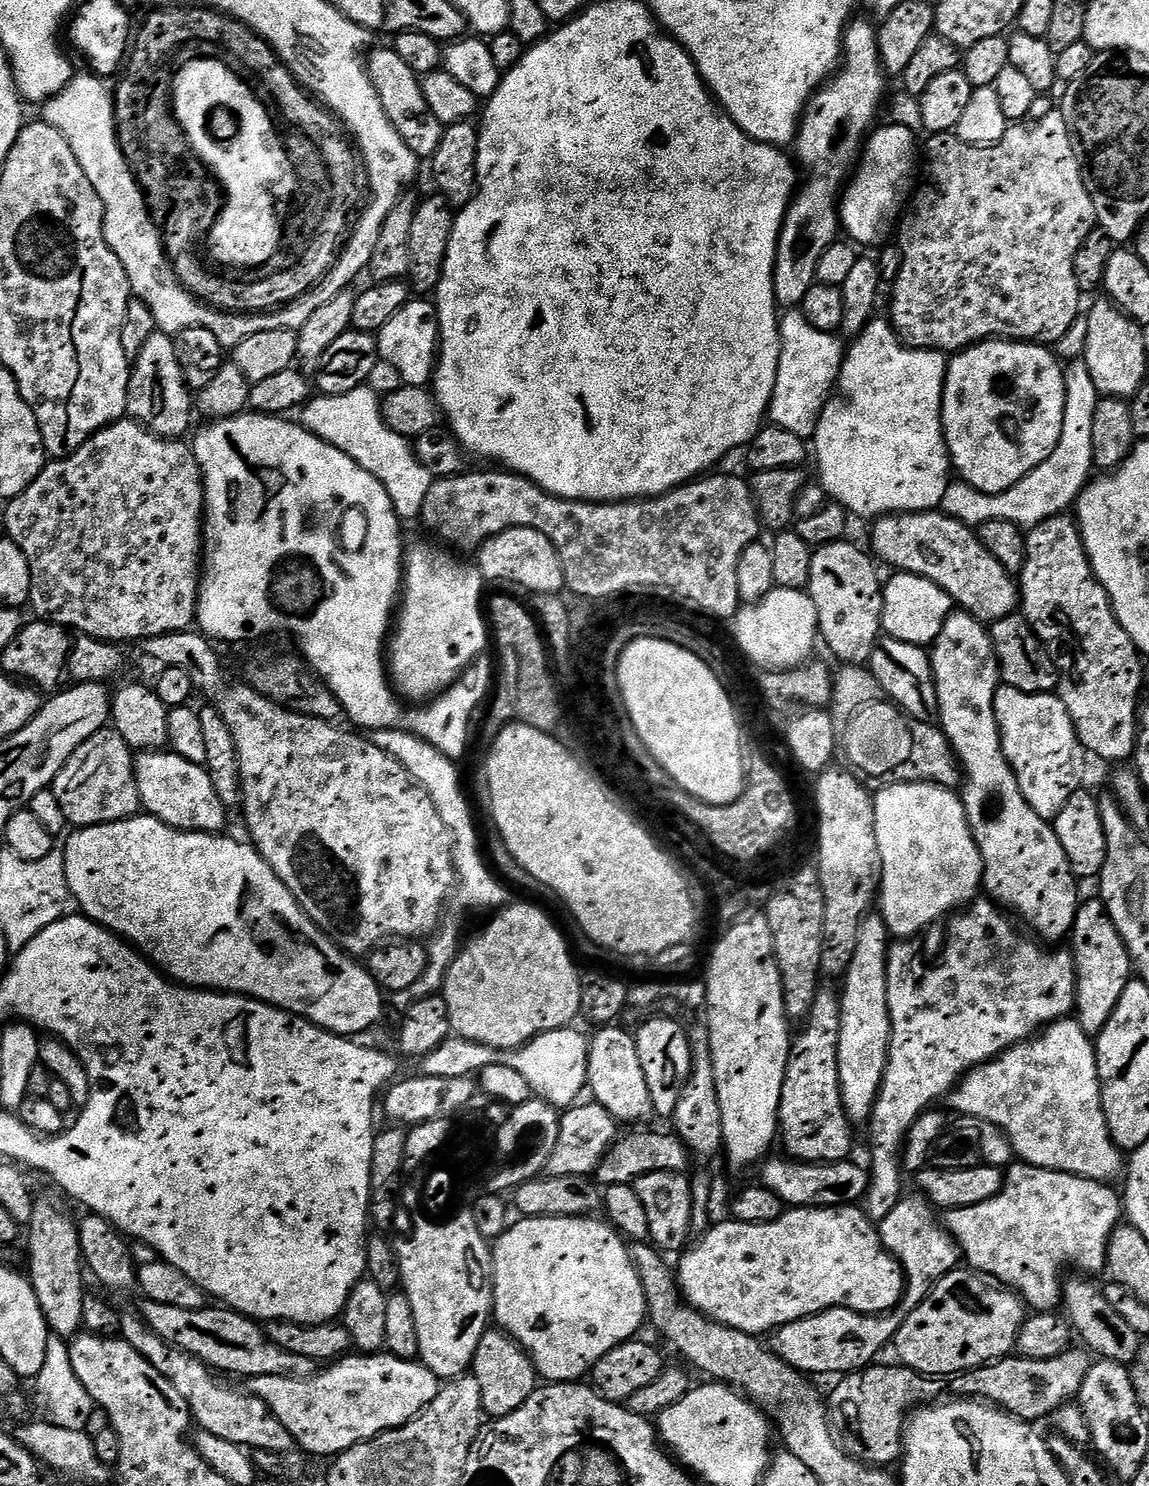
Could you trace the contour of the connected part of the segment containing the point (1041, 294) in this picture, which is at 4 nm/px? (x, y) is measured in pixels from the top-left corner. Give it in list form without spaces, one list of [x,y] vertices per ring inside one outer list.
[[[1055,110],[1047,114],[1046,118],[1042,118],[1041,121],[1013,123],[1005,130],[1001,140],[996,144],[967,144],[966,141],[960,140],[956,134],[932,134],[927,139],[928,145],[925,148],[923,145],[922,152],[923,155],[924,152],[928,155],[928,173],[925,176],[923,173],[922,183],[915,189],[914,195],[898,224],[898,245],[901,250],[902,264],[896,280],[890,284],[890,290],[892,290],[892,316],[890,315],[892,329],[899,336],[900,341],[907,344],[910,348],[926,348],[930,352],[943,352],[945,354],[955,354],[963,349],[972,347],[974,344],[980,344],[984,340],[991,340],[993,338],[1014,340],[1017,342],[1031,342],[1045,346],[1056,345],[1062,338],[1062,334],[1066,334],[1066,330],[1070,330],[1070,326],[1074,326],[1074,322],[1081,319],[1082,308],[1080,312],[1080,299],[1082,299],[1082,293],[1074,274],[1075,255],[1078,254],[1079,247],[1085,242],[1087,236],[1098,227],[1094,202],[1086,190],[1084,171],[1080,168],[1080,163],[1076,157],[1076,151],[1072,145],[1072,135],[1068,129],[1068,123],[1066,122],[1063,111]]]

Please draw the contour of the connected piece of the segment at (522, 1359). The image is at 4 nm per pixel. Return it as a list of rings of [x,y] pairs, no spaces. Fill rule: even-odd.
[[[503,1330],[484,1333],[472,1359],[470,1374],[478,1378],[478,1390],[482,1390],[483,1415],[488,1418],[514,1414],[514,1410],[518,1410],[538,1387],[538,1373],[528,1353]]]

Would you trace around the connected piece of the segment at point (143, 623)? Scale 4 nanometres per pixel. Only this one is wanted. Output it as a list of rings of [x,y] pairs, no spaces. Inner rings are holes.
[[[121,418],[108,424],[105,428],[95,432],[92,437],[87,440],[78,450],[74,450],[74,454],[69,456],[62,456],[53,459],[51,462],[45,463],[44,469],[38,474],[35,480],[28,489],[22,494],[15,496],[13,500],[7,501],[4,512],[4,528],[7,539],[13,540],[21,550],[26,554],[26,562],[30,562],[30,578],[32,579],[32,589],[30,590],[30,608],[36,611],[35,615],[41,620],[47,620],[50,624],[60,624],[64,628],[71,628],[73,630],[86,633],[96,640],[106,640],[109,642],[121,642],[120,640],[133,640],[139,642],[141,640],[149,640],[155,636],[162,634],[170,634],[171,632],[186,632],[193,627],[196,618],[196,603],[200,601],[200,581],[202,579],[202,533],[204,531],[206,520],[206,509],[204,507],[204,476],[200,472],[200,467],[196,461],[196,453],[191,447],[184,445],[183,439],[167,440],[161,436],[155,436],[150,430],[146,430],[136,420],[131,418]],[[76,600],[88,600],[84,604],[84,617],[80,620],[80,612],[76,609]]]

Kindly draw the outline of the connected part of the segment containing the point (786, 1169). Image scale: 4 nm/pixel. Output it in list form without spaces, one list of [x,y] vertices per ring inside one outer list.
[[[791,1158],[763,1161],[759,1169],[759,1183],[774,1190],[786,1206],[792,1208],[838,1208],[859,1202],[868,1189],[869,1169],[860,1164],[852,1164],[851,1159],[839,1160],[833,1164],[806,1164]]]

